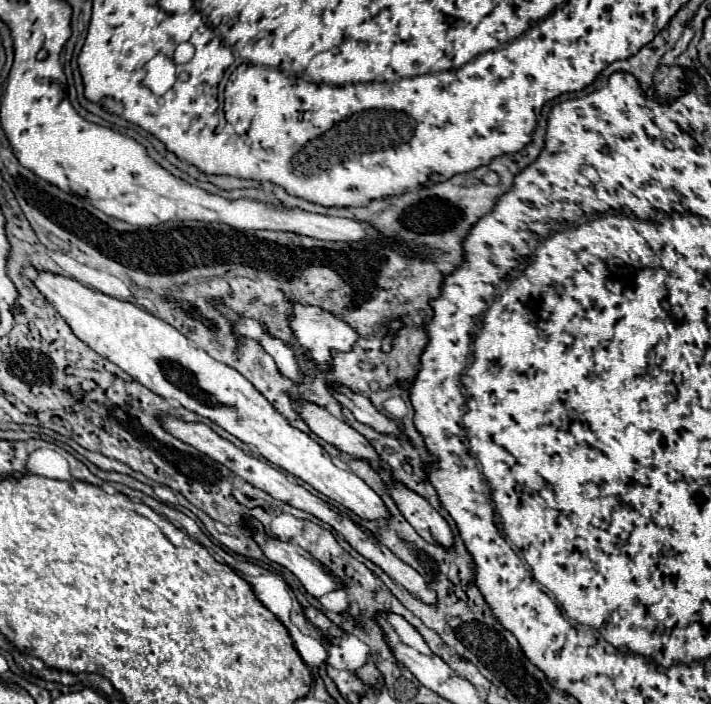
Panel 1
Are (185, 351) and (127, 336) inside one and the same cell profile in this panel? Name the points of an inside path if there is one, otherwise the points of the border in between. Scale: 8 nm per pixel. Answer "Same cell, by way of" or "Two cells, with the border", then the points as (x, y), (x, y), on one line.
Same cell, by way of (155, 341)

